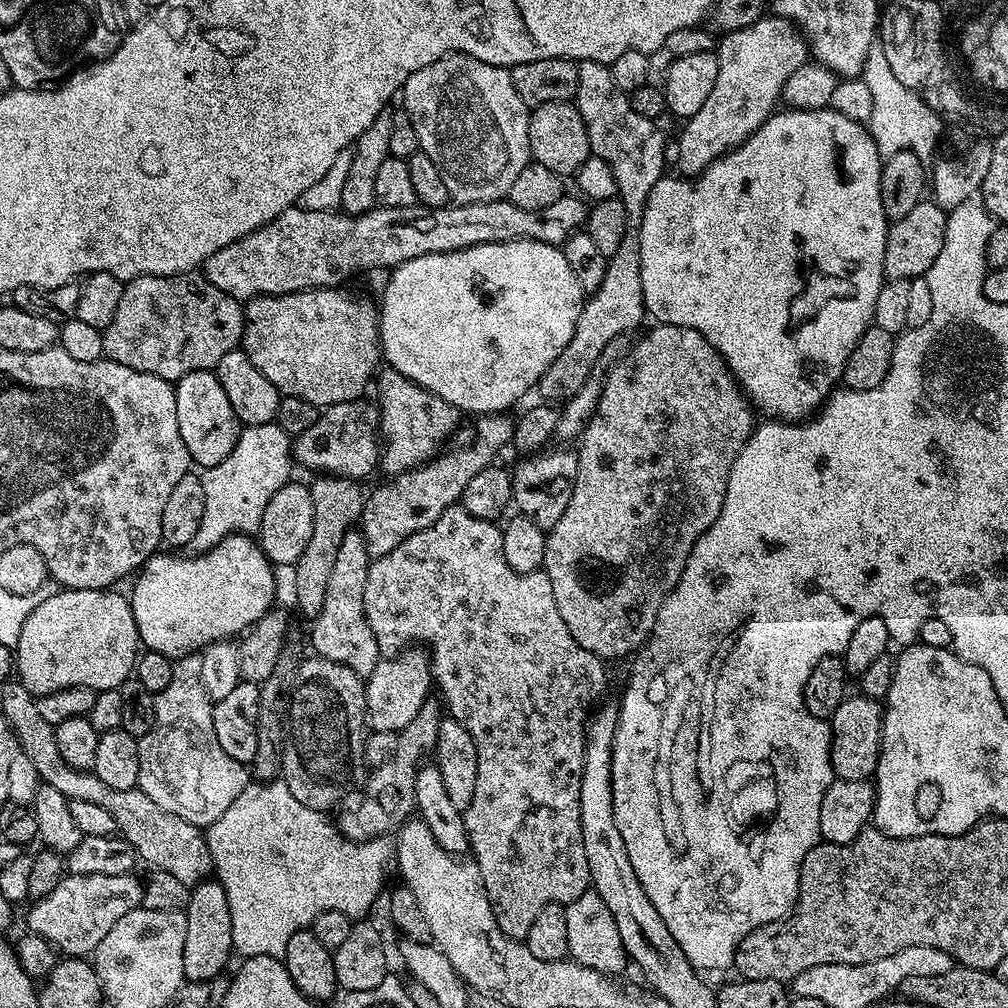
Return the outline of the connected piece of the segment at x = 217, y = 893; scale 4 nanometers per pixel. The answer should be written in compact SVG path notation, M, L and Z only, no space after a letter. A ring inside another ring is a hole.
M209 878L191 889L192 897L184 912L186 918L186 946L182 950L182 966L185 981L199 986L204 980L215 980L234 956L232 927L230 926L230 902L226 902L226 890L219 880Z

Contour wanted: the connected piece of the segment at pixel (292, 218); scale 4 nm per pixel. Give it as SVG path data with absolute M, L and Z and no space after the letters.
M566 194L543 210L522 210L522 206L514 206L514 202L507 198L469 204L452 202L443 208L428 208L419 202L409 208L377 206L356 215L345 214L340 210L311 212L293 206L278 214L278 218L274 218L269 224L263 224L257 232L246 234L238 242L230 242L230 246L218 250L218 254L210 254L210 258L206 258L202 266L202 275L214 286L218 286L218 290L230 294L235 300L247 302L257 296L281 296L291 292L305 292L311 288L335 288L363 268L391 270L405 264L410 258L457 252L470 246L515 240L533 240L563 246L575 232L585 227L588 218L589 205L579 195L576 196Z

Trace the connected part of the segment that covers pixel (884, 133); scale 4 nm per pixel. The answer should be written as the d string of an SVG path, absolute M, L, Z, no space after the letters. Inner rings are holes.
M873 46L870 54L866 54L862 78L866 86L870 86L870 95L874 101L874 110L866 127L871 132L872 141L878 146L881 157L887 158L902 150L910 150L922 158L928 158L939 146L940 135L944 132L945 121L940 113L926 103L917 89L902 86L902 82L894 78L894 70L890 70L890 62L886 62L886 54L879 46Z

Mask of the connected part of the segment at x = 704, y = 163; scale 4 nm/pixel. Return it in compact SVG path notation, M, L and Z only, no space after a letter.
M775 14L765 15L763 20L754 22L754 26L727 33L719 41L715 53L720 65L714 90L710 90L698 114L683 121L684 129L680 132L676 164L688 178L705 172L719 156L737 148L754 134L754 130L762 127L781 99L786 78L801 68L810 56L800 29Z

